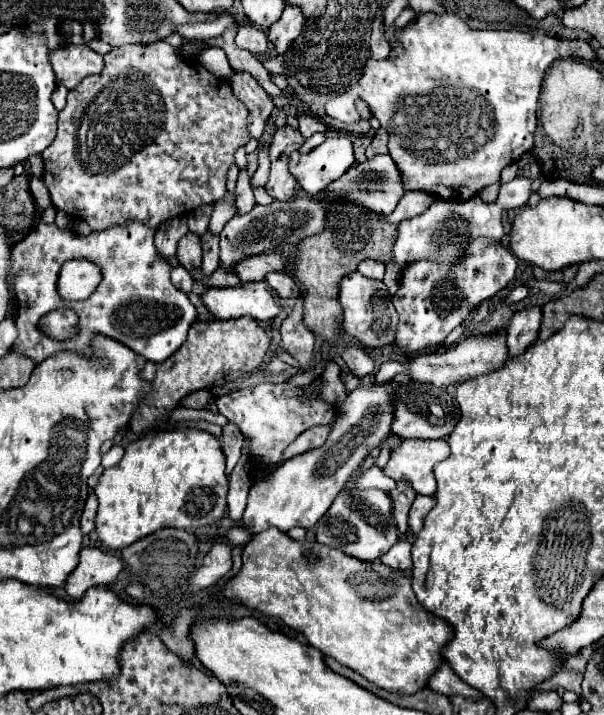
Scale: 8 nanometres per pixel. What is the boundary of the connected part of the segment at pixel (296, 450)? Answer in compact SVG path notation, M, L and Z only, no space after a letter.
M321 424L317 428L307 428L301 436L297 436L297 440L293 440L293 444L289 444L289 448L285 448L285 454L281 456L281 462L289 460L297 454L303 454L305 450L319 448L327 440L329 432L331 432L331 424Z

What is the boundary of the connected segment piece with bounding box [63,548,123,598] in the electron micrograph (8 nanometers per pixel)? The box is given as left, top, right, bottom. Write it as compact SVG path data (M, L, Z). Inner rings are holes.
M83 548L79 554L77 568L69 574L65 582L65 592L71 598L81 598L85 590L93 586L109 586L121 572L123 562L99 548Z

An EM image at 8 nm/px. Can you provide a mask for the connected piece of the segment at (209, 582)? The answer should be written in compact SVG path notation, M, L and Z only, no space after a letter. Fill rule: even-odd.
M215 540L203 558L203 566L189 580L189 588L191 590L211 588L219 578L223 578L231 570L231 566L233 566L231 544L223 540Z

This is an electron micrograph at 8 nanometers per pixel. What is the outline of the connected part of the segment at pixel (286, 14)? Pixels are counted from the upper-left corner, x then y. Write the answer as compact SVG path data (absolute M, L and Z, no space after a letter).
M287 4L281 18L277 22L273 22L273 26L269 26L269 30L267 30L267 36L275 44L279 54L283 54L291 46L291 42L301 34L303 24L305 24L303 12L297 6Z

